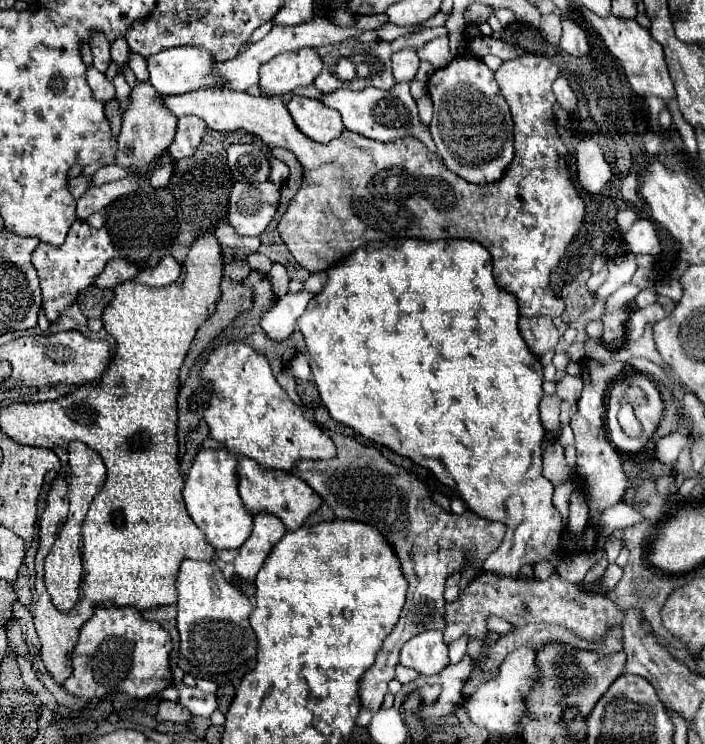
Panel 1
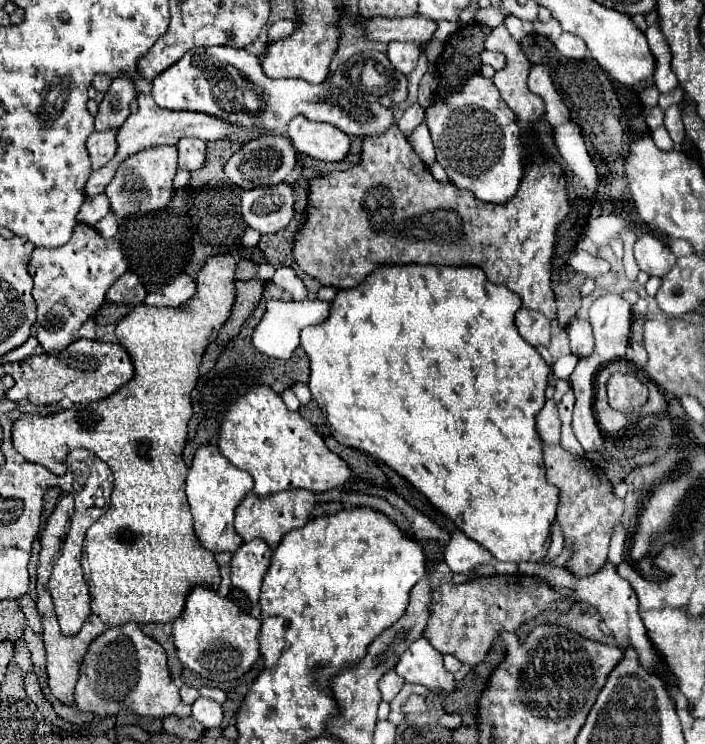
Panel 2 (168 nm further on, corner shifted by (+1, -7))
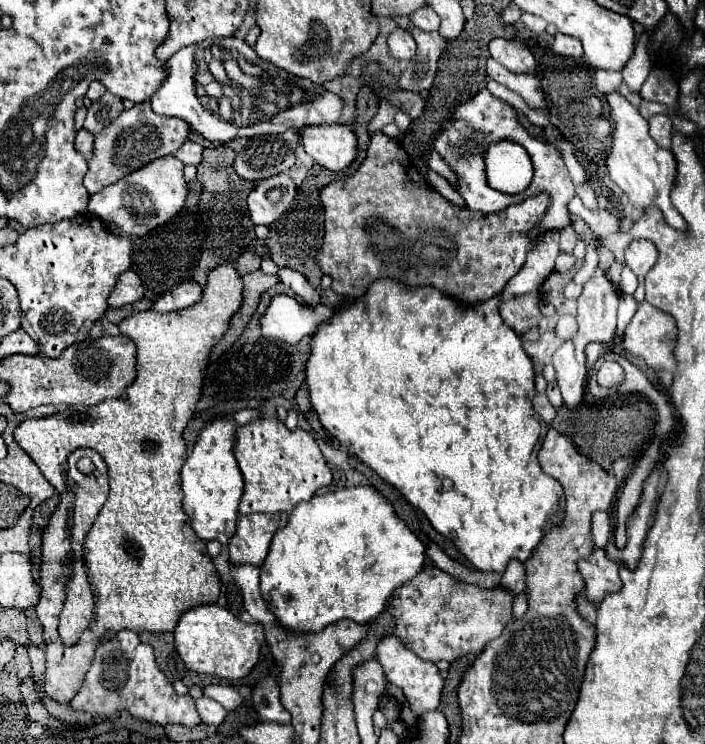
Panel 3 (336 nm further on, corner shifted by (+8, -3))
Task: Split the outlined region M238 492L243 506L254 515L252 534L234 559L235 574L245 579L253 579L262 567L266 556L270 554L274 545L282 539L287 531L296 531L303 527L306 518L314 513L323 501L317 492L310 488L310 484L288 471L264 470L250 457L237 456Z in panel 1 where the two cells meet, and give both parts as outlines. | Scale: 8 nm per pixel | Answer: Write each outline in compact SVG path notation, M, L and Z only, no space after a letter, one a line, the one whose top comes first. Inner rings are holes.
M237 456L237 475L238 492L243 506L246 506L253 515L261 513L276 515L282 520L287 531L296 531L303 527L306 518L323 505L321 496L297 475L288 471L264 470L250 457Z
M255 514L252 534L234 559L235 574L245 579L253 579L262 567L266 556L270 554L274 545L287 533L282 520L272 514Z

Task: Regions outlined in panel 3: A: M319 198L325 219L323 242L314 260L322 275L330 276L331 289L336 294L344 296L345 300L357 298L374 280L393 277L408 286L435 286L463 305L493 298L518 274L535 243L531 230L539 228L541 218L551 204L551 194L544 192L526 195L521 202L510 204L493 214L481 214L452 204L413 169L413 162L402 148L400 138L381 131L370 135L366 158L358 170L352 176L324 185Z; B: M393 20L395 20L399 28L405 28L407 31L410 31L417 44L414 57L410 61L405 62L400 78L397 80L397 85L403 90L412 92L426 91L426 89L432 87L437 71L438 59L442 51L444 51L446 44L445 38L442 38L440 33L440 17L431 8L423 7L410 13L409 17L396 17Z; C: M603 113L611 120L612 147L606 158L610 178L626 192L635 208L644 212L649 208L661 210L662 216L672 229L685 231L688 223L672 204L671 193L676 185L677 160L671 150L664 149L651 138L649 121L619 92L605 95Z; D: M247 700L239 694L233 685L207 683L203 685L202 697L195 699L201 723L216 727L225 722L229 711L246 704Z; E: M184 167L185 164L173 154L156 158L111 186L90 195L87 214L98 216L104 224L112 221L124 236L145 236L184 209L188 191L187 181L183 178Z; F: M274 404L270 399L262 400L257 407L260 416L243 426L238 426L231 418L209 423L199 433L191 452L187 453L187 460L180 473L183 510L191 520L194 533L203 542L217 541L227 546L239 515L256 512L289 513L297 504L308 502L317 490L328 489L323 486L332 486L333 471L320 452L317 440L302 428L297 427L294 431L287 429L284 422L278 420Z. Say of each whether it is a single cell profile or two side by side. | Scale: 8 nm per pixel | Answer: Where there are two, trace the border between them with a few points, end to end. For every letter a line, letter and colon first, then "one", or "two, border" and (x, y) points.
A: one
B: two, border (409, 17), (408, 21), (417, 28), (426, 31), (439, 31)
C: one
D: two, border (203, 695), (215, 699), (229, 710)
E: one
F: two, border (238, 426), (234, 432), (232, 451), (243, 480), (243, 488), (238, 505), (239, 514)

